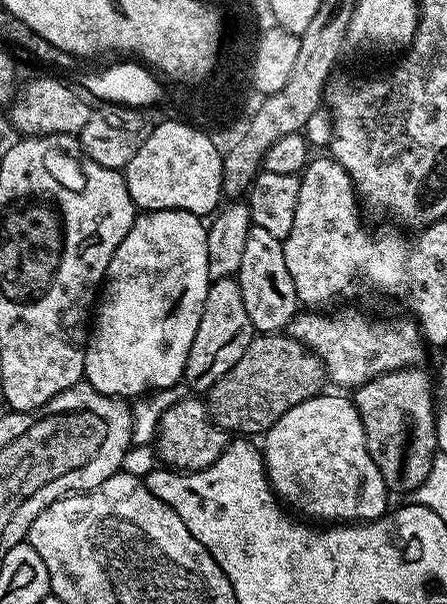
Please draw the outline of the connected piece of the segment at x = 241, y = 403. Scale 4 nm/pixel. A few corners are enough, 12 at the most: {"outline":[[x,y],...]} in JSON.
{"outline":[[256,334],[208,389],[229,434],[263,434],[321,395],[324,364],[290,334]]}

